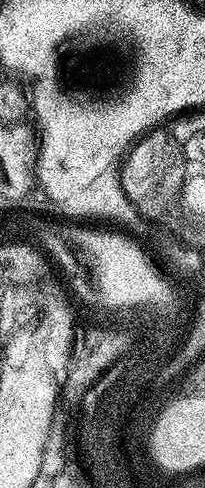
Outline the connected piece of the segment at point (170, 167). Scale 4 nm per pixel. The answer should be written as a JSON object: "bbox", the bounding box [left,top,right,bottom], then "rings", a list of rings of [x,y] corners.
{"bbox":[118,127,180,222],"rings":[[[161,127],[156,128],[160,136],[147,135],[128,149],[123,157],[120,168],[120,183],[118,188],[125,192],[125,196],[137,208],[138,214],[144,216],[148,222],[162,221],[164,208],[168,208],[168,200],[172,200],[172,192],[176,192],[176,184],[180,184],[180,144],[172,140],[172,136],[164,136]]]}

